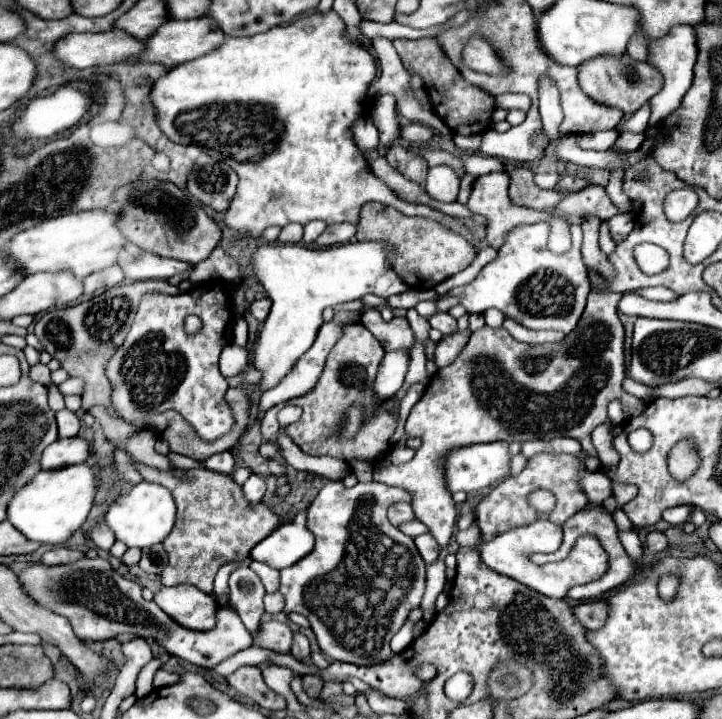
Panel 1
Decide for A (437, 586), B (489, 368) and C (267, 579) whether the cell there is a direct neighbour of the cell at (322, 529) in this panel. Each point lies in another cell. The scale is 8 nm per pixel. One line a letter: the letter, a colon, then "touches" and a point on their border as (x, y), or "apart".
A: touches (425, 585)
B: touches (395, 485)
C: touches (278, 580)

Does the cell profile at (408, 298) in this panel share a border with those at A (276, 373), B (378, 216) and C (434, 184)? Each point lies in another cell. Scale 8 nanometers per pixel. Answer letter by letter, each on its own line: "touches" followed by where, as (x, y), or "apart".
A: touches (398, 293)
B: touches (421, 288)
C: apart

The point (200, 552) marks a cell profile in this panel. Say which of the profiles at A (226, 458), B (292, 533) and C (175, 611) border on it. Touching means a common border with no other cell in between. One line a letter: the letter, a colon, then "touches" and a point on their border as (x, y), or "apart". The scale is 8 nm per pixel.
A: touches (216, 471)
B: touches (263, 538)
C: touches (187, 584)

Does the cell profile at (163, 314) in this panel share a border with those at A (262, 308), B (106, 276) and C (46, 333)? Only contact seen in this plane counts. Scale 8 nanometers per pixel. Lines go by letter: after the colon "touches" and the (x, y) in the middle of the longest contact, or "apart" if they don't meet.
A: apart
B: apart
C: touches (123, 342)

